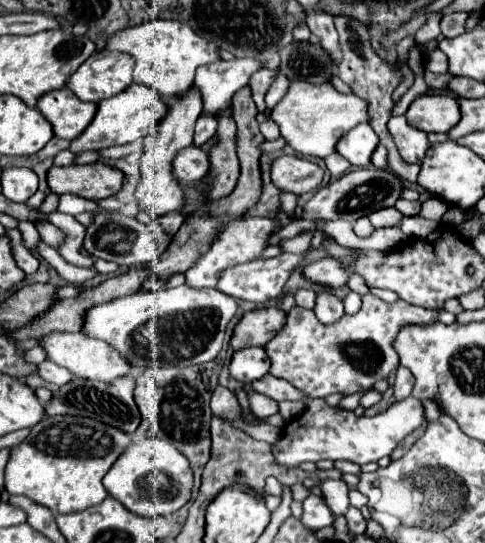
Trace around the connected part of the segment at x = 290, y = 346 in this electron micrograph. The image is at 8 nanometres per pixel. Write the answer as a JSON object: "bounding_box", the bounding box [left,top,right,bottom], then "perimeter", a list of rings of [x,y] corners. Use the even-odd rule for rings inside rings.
{"bounding_box":[265,294,439,398],"perimeter":[[[373,294],[363,296],[363,306],[357,314],[345,314],[335,324],[321,324],[313,310],[295,306],[287,314],[285,326],[265,346],[271,360],[269,374],[287,380],[311,398],[325,398],[329,394],[349,396],[371,390],[375,382],[389,380],[391,372],[401,364],[399,354],[393,348],[399,330],[407,324],[425,326],[437,322],[437,316],[439,310],[427,310],[403,300],[387,304]]]}

